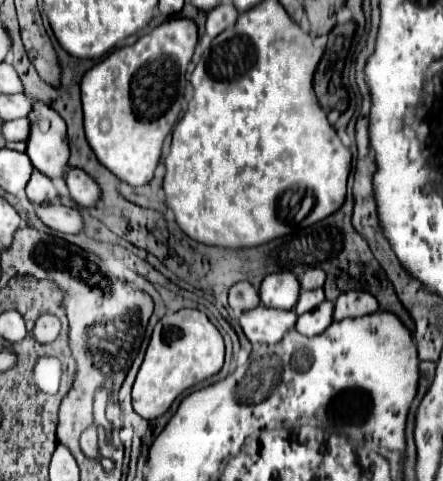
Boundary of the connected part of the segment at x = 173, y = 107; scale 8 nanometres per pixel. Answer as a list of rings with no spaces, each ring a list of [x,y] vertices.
[[[173,18],[149,34],[141,36],[133,46],[123,46],[111,52],[103,62],[95,64],[81,80],[81,98],[83,98],[83,114],[85,114],[85,136],[95,152],[97,160],[113,172],[121,182],[139,188],[151,182],[153,172],[161,158],[161,148],[165,136],[177,122],[181,112],[179,104],[183,104],[183,88],[181,80],[185,76],[185,66],[189,64],[193,50],[197,44],[197,26],[187,18]]]

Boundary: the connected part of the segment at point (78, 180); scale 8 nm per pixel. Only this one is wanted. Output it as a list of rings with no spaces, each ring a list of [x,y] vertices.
[[[69,168],[69,172],[65,174],[65,182],[69,188],[71,200],[77,202],[81,208],[91,208],[99,200],[99,186],[83,170]]]

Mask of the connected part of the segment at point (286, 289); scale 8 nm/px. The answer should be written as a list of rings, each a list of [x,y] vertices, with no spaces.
[[[291,272],[269,274],[259,288],[263,306],[277,310],[293,310],[299,296],[299,282]]]

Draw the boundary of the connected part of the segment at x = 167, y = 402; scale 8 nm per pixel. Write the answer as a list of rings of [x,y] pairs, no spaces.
[[[185,308],[173,314],[165,314],[153,330],[145,360],[133,384],[135,412],[145,420],[155,420],[163,416],[179,394],[217,374],[223,366],[223,356],[223,336],[203,312]]]

